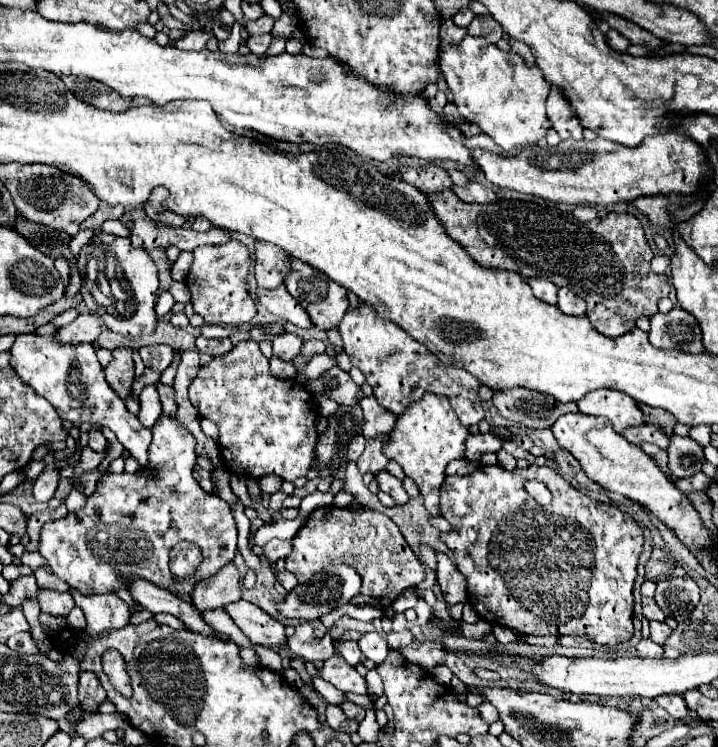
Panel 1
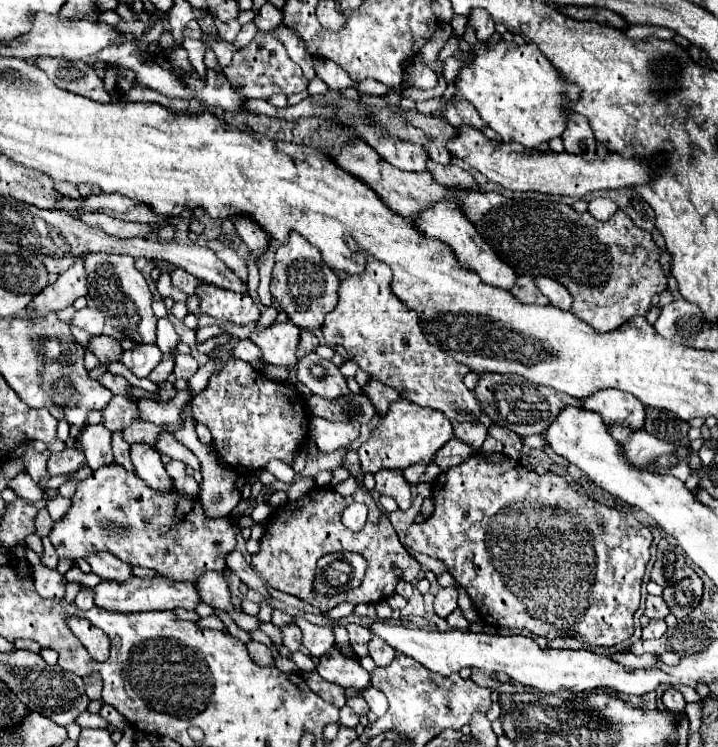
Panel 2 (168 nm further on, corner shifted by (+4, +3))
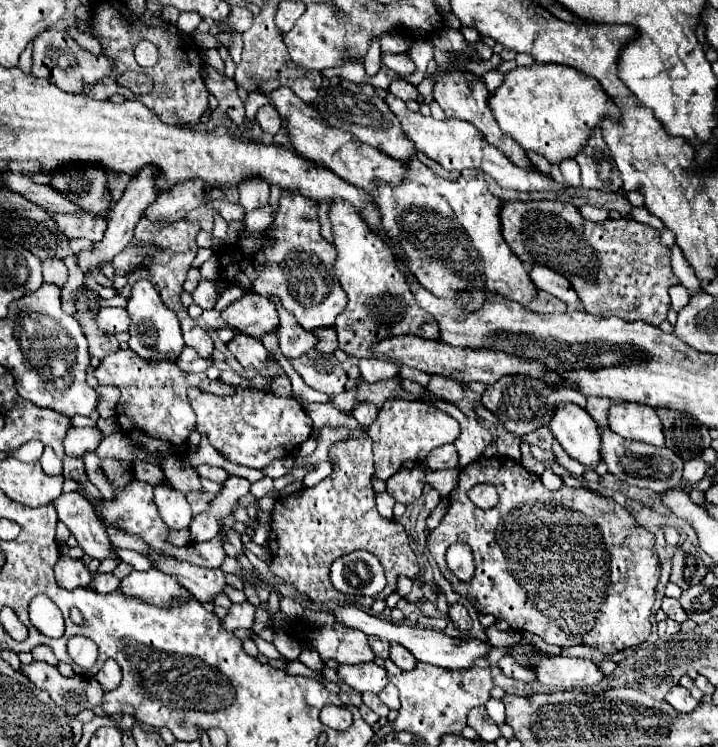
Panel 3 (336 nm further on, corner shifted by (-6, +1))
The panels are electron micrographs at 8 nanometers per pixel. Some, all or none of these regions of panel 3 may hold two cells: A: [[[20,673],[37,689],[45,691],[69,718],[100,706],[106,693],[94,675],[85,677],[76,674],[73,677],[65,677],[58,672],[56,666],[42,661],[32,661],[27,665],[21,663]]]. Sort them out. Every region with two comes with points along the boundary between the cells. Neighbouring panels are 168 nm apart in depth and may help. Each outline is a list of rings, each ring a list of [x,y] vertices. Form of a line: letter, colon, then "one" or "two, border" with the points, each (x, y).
A: one

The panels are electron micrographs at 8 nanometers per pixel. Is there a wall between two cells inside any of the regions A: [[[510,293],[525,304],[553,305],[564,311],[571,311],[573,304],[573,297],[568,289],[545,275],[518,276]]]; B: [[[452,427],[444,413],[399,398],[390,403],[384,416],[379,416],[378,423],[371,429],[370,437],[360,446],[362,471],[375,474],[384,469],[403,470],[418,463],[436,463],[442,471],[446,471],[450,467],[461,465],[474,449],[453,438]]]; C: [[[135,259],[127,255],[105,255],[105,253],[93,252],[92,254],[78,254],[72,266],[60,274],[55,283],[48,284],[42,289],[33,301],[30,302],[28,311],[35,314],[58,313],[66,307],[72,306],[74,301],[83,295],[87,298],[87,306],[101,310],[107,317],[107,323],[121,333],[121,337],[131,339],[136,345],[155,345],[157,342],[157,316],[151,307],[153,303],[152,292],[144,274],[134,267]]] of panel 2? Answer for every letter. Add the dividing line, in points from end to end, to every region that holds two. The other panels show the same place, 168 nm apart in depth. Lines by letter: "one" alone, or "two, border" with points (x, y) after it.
A: two, border (533, 276), (535, 286), (547, 298), (550, 304)
B: two, border (453, 438), (450, 438), (433, 455), (433, 462)
C: two, border (86, 255), (84, 257), (84, 268), (87, 274), (87, 292), (85, 295)

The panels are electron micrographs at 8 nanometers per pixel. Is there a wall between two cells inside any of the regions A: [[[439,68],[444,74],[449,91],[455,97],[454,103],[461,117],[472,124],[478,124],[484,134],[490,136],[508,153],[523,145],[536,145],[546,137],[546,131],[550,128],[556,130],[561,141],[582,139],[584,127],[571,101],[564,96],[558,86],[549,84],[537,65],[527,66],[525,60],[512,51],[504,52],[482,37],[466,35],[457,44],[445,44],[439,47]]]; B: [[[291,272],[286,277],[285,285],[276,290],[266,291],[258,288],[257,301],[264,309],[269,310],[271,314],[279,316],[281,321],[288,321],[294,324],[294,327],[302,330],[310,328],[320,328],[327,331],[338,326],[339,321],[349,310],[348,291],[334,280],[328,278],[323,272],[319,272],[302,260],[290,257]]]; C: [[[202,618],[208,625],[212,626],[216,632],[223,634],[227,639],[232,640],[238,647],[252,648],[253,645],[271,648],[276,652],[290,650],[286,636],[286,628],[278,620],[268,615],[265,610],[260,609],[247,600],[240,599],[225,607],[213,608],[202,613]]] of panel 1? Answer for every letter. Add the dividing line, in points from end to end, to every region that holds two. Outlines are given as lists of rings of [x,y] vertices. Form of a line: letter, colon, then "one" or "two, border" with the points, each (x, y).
A: two, border (552, 85), (546, 99), (546, 114), (551, 127)
B: two, border (284, 285), (289, 294), (308, 313), (309, 318), (315, 325)
C: two, border (224, 607), (225, 612), (252, 645)

